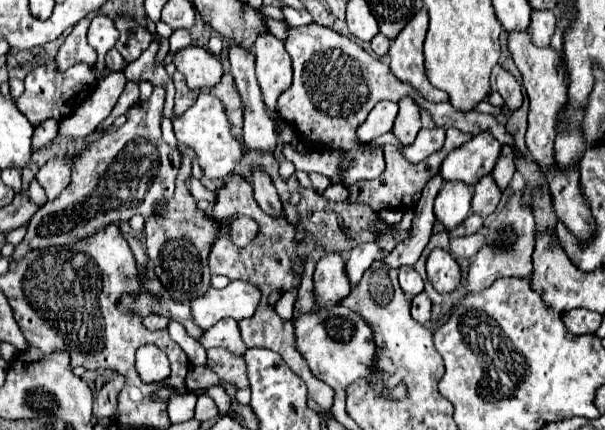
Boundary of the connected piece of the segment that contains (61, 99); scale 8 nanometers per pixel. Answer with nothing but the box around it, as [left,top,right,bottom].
[16,62,98,124]

